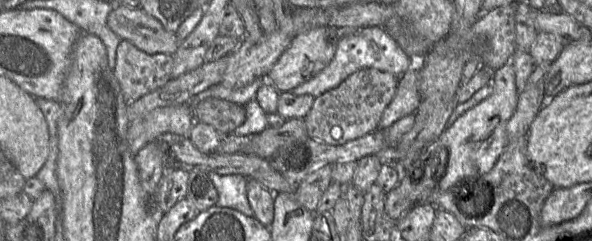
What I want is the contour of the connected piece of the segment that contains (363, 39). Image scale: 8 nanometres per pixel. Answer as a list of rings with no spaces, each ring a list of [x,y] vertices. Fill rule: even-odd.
[[[364,27],[339,37],[334,58],[328,66],[315,77],[290,92],[295,95],[309,94],[316,98],[326,91],[336,88],[350,75],[361,69],[374,68],[401,77],[406,71],[416,66],[418,64],[411,61],[411,58],[382,27]]]

